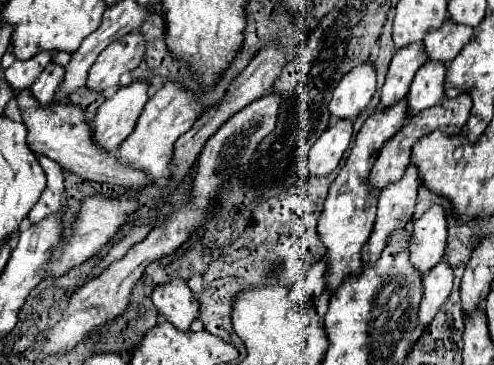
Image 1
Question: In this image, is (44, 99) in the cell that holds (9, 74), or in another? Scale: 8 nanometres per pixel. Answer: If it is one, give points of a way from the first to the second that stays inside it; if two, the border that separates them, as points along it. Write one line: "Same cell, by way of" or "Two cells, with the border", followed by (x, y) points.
Two cells, with the border (27, 90), (36, 82), (36, 79), (38, 79), (38, 77), (41, 75), (41, 72), (44, 71), (44, 69), (51, 62)

